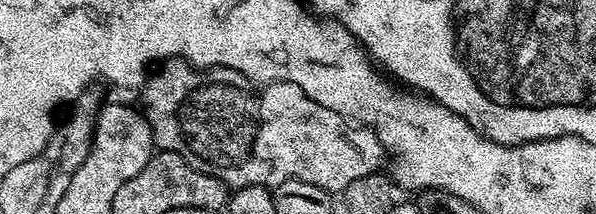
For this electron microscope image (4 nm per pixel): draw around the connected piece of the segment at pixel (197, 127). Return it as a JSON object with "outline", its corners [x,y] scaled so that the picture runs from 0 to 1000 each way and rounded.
{"outline":[[[284,276],[243,374],[235,444],[233,486],[242,551],[252,575],[260,692],[305,724],[319,780],[359,818],[359,836],[389,893],[428,864],[461,874],[482,846],[505,846],[570,911],[594,855],[594,836],[639,804],[648,771],[648,701],[628,603],[596,584],[567,519],[540,500],[540,481],[520,463],[507,407],[485,379],[453,379],[431,407],[418,360],[391,322],[331,322],[314,285]]]}

